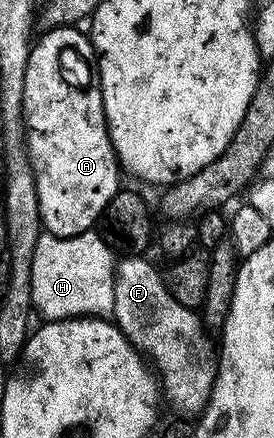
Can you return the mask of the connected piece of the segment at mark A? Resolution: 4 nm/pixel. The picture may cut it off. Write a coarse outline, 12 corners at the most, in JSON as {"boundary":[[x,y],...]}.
{"boundary":[[42,32],[23,79],[41,223],[74,237],[123,178],[93,42]]}

